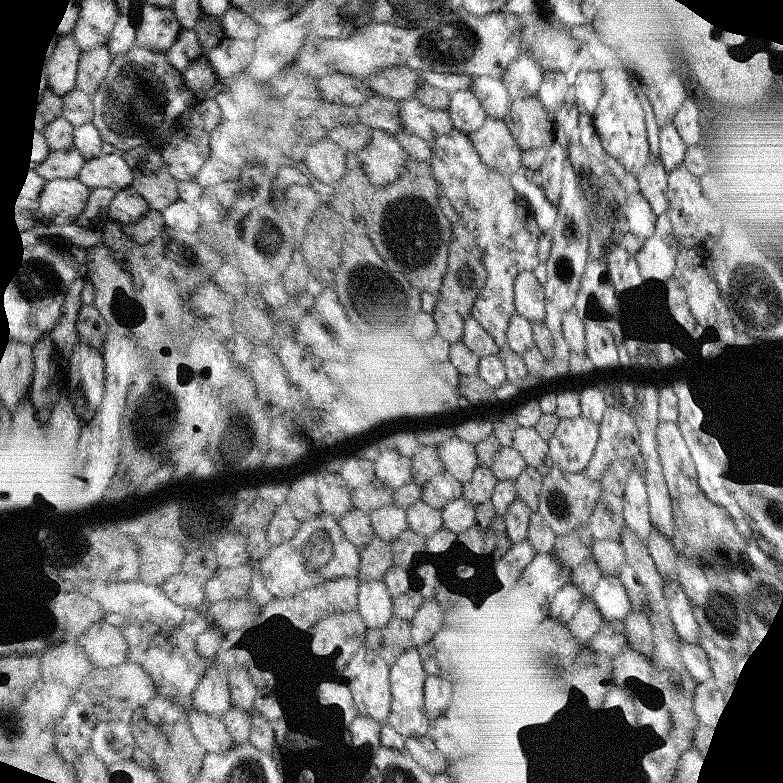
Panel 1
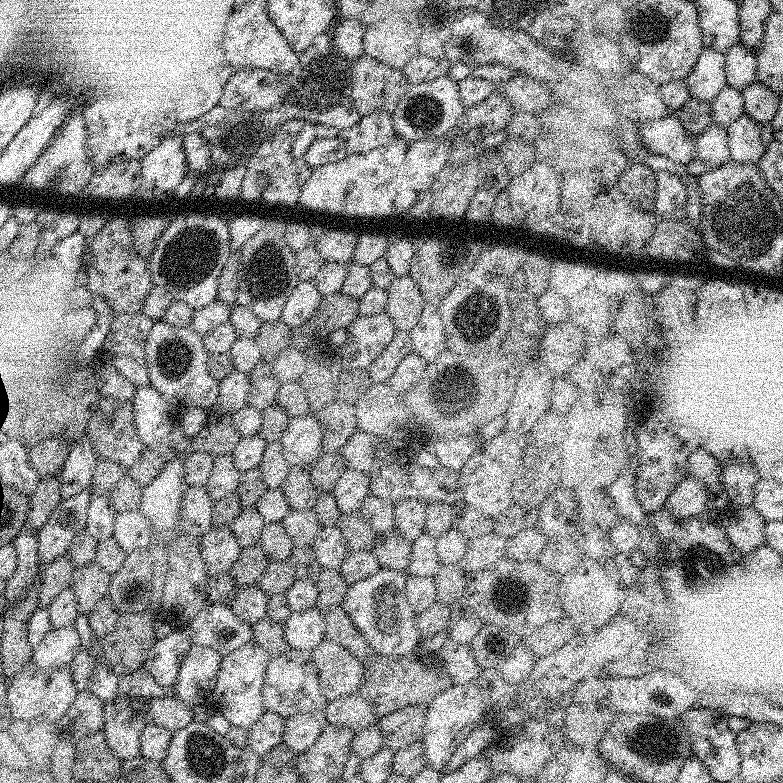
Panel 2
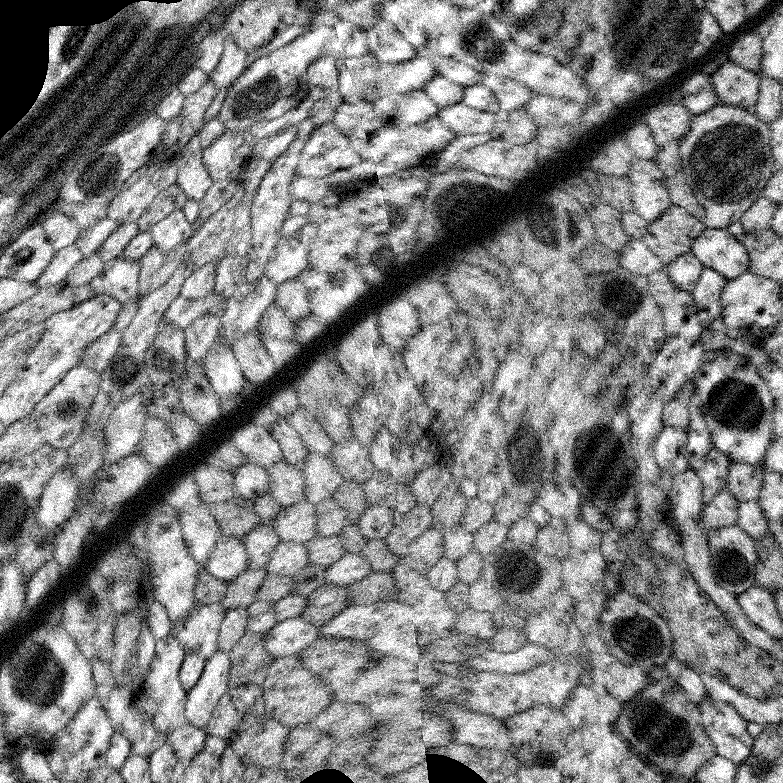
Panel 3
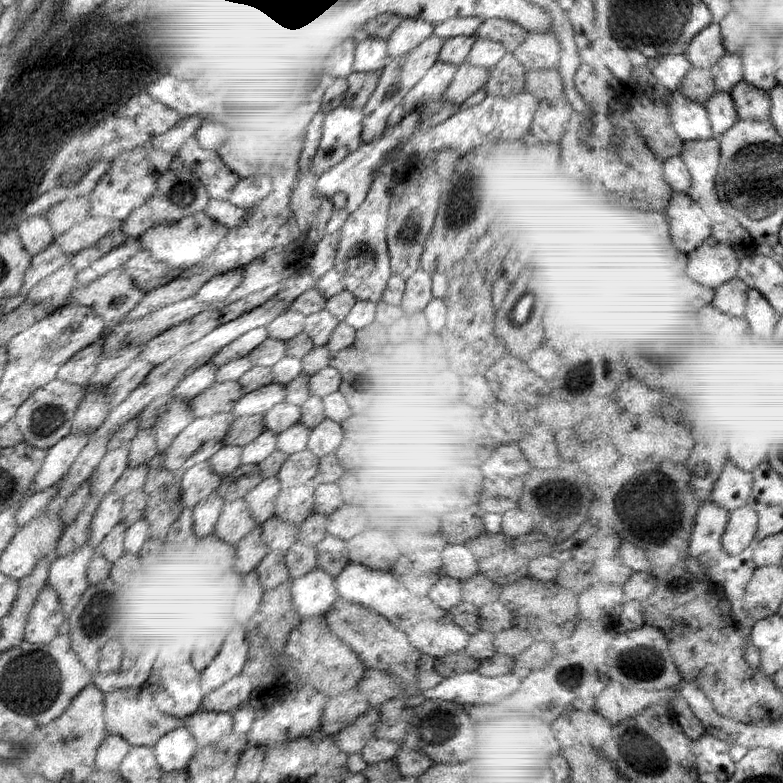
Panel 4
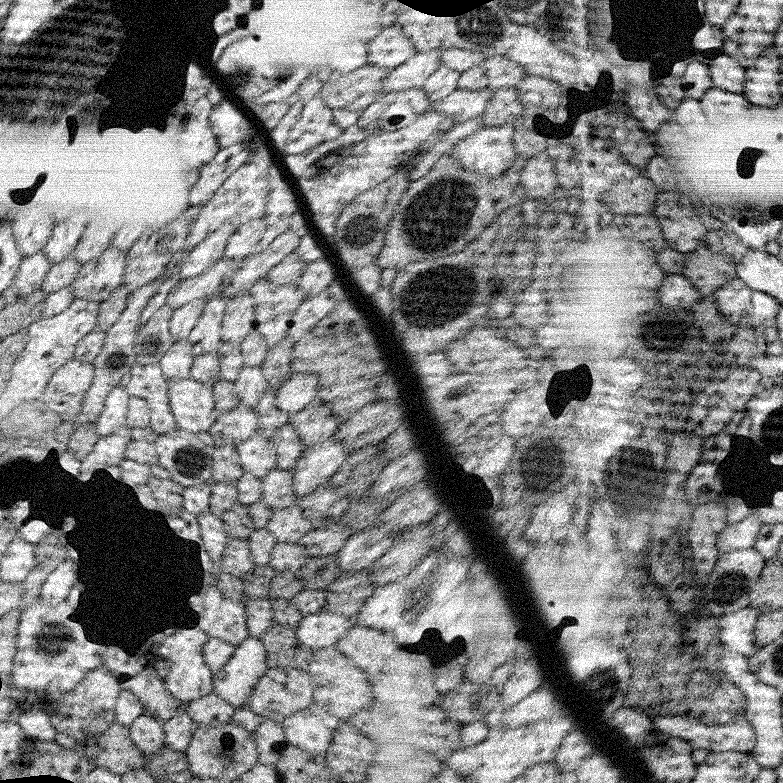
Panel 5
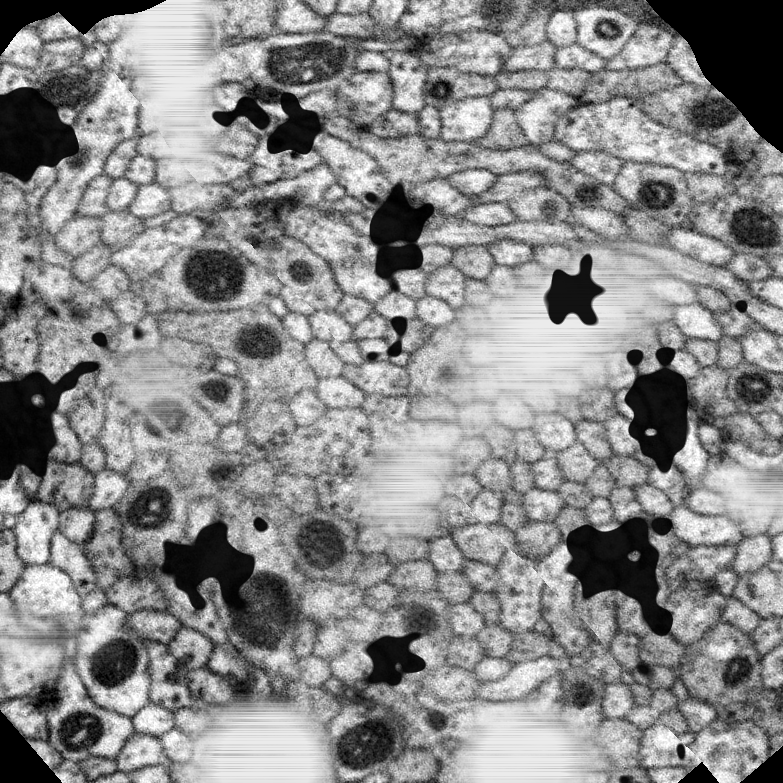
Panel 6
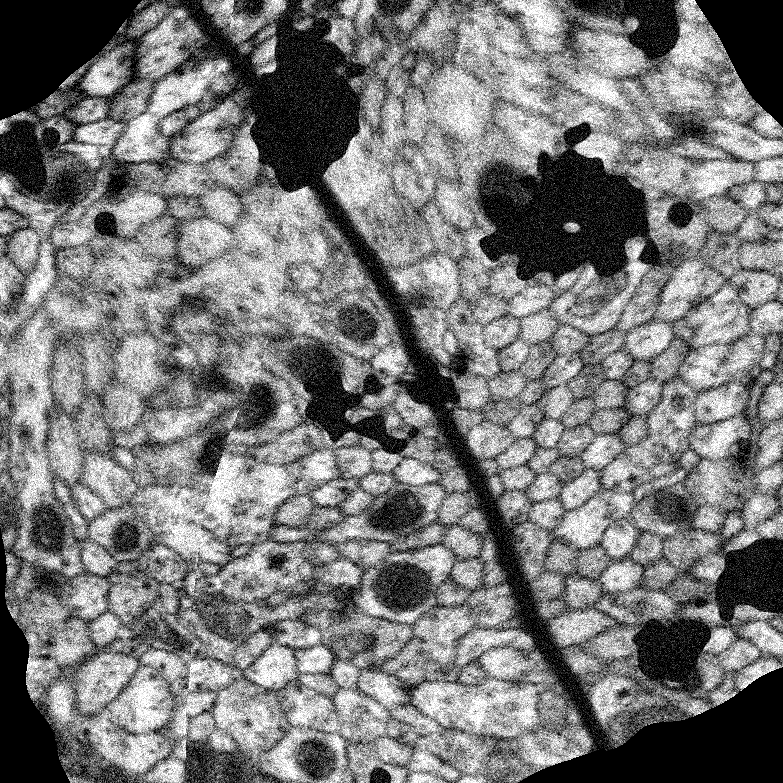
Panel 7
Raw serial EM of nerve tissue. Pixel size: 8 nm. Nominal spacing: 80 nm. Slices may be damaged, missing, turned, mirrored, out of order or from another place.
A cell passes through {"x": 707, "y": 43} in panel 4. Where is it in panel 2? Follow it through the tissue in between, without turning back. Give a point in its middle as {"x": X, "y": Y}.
{"x": 710, "y": 80}

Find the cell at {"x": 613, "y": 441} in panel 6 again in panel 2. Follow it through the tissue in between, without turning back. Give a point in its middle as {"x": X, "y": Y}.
{"x": 220, "y": 549}

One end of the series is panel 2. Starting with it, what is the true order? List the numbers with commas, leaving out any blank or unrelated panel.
2, 7, 1, 5, 3, 6, 4

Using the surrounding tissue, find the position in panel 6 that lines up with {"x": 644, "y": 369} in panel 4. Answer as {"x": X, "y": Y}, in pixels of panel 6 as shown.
{"x": 178, "y": 509}

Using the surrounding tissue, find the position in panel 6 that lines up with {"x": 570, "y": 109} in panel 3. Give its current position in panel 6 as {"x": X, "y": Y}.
{"x": 60, "y": 253}

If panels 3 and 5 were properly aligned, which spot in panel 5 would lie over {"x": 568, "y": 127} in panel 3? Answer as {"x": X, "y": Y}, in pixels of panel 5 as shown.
{"x": 546, "y": 106}

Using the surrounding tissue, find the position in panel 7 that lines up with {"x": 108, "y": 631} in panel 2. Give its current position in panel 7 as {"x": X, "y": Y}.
{"x": 715, "y": 512}

